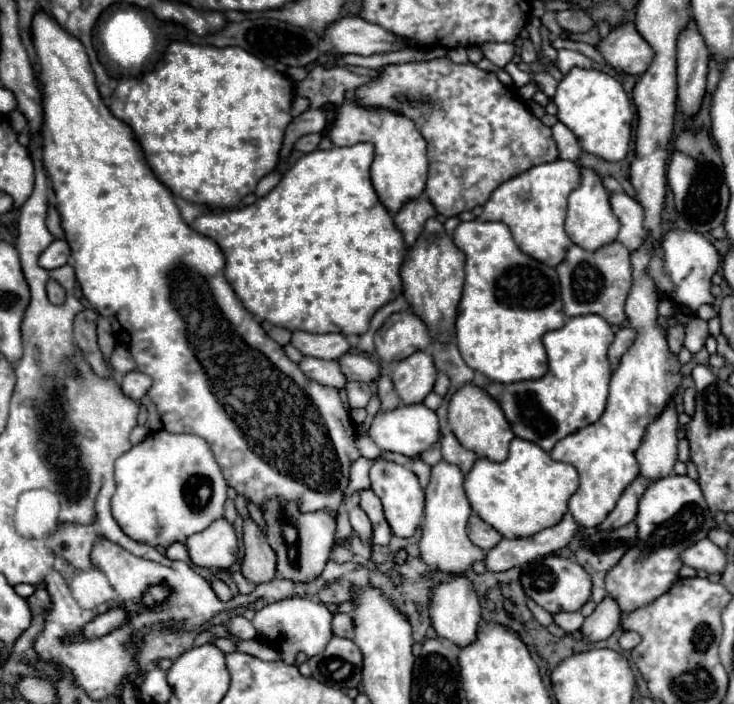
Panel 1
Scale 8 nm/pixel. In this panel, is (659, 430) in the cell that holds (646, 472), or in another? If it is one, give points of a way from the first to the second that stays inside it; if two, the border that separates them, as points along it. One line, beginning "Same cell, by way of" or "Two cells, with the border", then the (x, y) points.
Same cell, by way of (652, 450)

